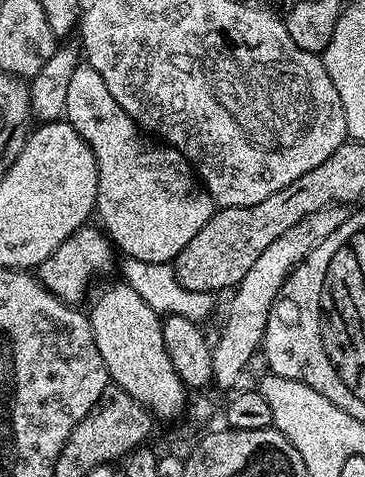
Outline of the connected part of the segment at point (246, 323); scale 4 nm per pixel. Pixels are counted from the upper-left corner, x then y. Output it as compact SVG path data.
M328 206L317 210L313 214L309 214L301 222L297 222L295 226L289 230L285 230L285 234L281 234L279 238L274 239L268 248L257 258L257 262L253 262L253 270L249 270L249 274L245 274L245 278L241 278L241 282L236 284L230 293L231 301L227 304L227 317L223 320L223 329L219 332L219 341L214 341L211 349L211 357L213 358L213 374L211 379L214 387L234 389L235 383L239 380L239 375L243 372L243 367L250 362L254 356L260 351L263 343L263 334L267 325L267 315L274 304L277 294L281 290L281 286L291 277L291 272L299 265L312 248L323 241L329 234L333 234L333 230L337 230L340 222L347 219L349 215L348 209L343 206Z

